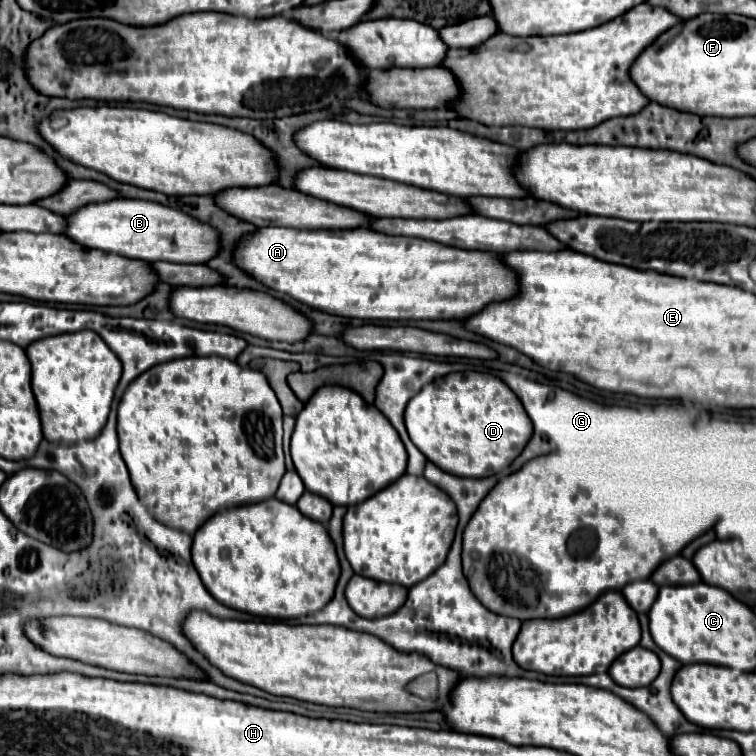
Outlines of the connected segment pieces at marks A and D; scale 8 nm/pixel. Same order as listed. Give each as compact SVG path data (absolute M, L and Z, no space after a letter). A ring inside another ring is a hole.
M262 227L252 233L242 235L242 239L236 243L236 249L232 251L232 261L238 269L242 269L252 279L260 281L268 289L274 289L278 293L286 293L292 299L310 305L312 309L320 309L330 315L340 317L356 317L356 319L392 319L392 321L406 321L406 319L466 319L468 315L480 311L486 303L494 299L508 299L518 289L518 283L514 283L514 275L494 259L494 253L484 251L458 251L454 247L442 247L442 243L426 243L426 239L394 239L392 235L374 235L374 231L366 231L362 227L356 229L286 229L286 227Z
M450 373L422 387L406 407L406 429L414 445L442 471L486 477L506 469L526 447L532 423L506 383L490 373Z

